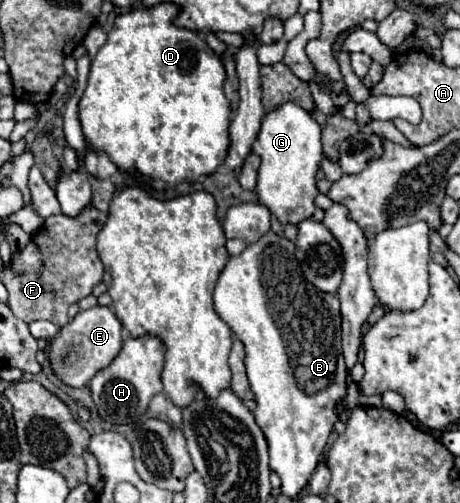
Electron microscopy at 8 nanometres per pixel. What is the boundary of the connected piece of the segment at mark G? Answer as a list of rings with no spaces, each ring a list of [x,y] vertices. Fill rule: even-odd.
[[[286,101],[284,105],[262,117],[258,137],[252,145],[252,151],[260,157],[256,193],[260,203],[266,205],[272,213],[276,213],[284,225],[296,225],[312,217],[312,213],[316,211],[314,197],[318,195],[318,189],[314,177],[324,155],[320,133],[322,131],[318,123],[310,119],[308,111],[304,111],[292,101]]]

